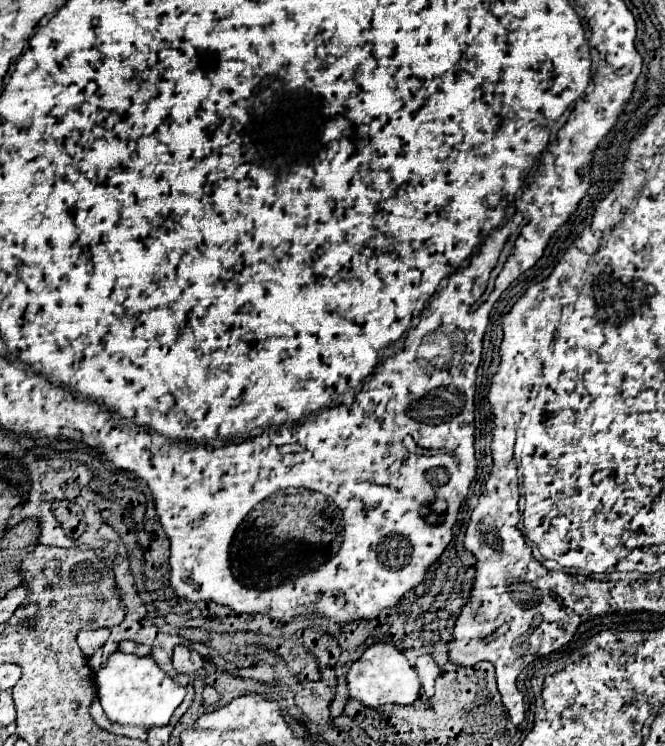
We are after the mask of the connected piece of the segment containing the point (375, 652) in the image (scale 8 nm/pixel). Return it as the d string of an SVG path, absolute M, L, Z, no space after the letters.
M376 644L370 646L360 660L356 660L348 674L346 674L346 686L348 686L348 700L358 700L366 708L378 708L384 704L412 704L418 698L418 680L414 668L408 664L406 656L388 644Z

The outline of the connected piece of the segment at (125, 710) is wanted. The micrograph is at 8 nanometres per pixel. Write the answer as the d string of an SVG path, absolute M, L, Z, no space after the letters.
M114 652L108 658L106 666L96 672L96 692L112 724L144 726L144 728L166 726L172 712L180 706L186 694L186 690L176 682L172 682L150 656L138 658L134 654L122 654L122 652Z

